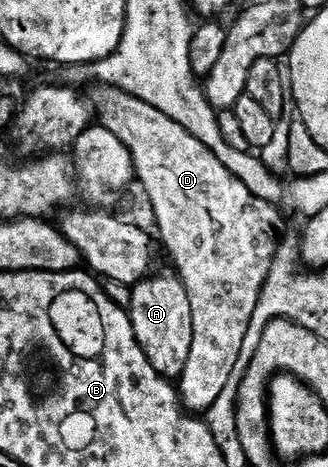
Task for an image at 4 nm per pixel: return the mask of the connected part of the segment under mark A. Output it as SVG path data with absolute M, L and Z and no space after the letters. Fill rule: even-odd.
M155 273L143 282L137 282L129 291L128 313L136 340L156 372L171 380L181 378L184 364L192 353L192 310L188 292L177 273Z

